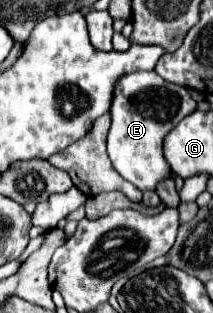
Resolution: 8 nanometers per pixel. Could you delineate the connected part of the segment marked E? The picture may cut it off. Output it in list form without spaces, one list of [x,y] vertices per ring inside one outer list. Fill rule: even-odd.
[[[134,72],[118,78],[110,104],[112,124],[108,130],[108,156],[122,178],[140,190],[156,190],[158,180],[170,176],[170,166],[162,156],[164,136],[188,114],[196,110],[196,102],[188,88],[166,82],[156,72]]]

